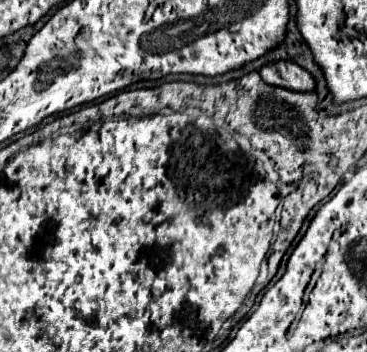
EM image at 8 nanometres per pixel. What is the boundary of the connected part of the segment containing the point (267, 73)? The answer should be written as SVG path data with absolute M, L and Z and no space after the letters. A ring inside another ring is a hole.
M292 60L270 62L260 68L260 76L268 84L276 84L290 90L314 90L314 78Z

